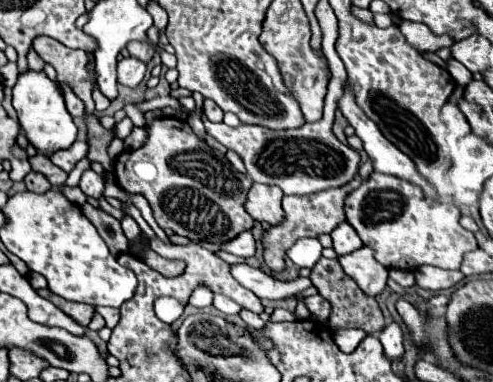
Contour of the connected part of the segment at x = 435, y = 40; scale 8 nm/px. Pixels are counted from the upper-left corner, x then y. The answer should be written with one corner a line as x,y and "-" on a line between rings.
401,22
401,32
407,38
411,46
415,46
419,52
437,52
439,48
455,44
451,36
435,36
427,26
415,24
415,22

